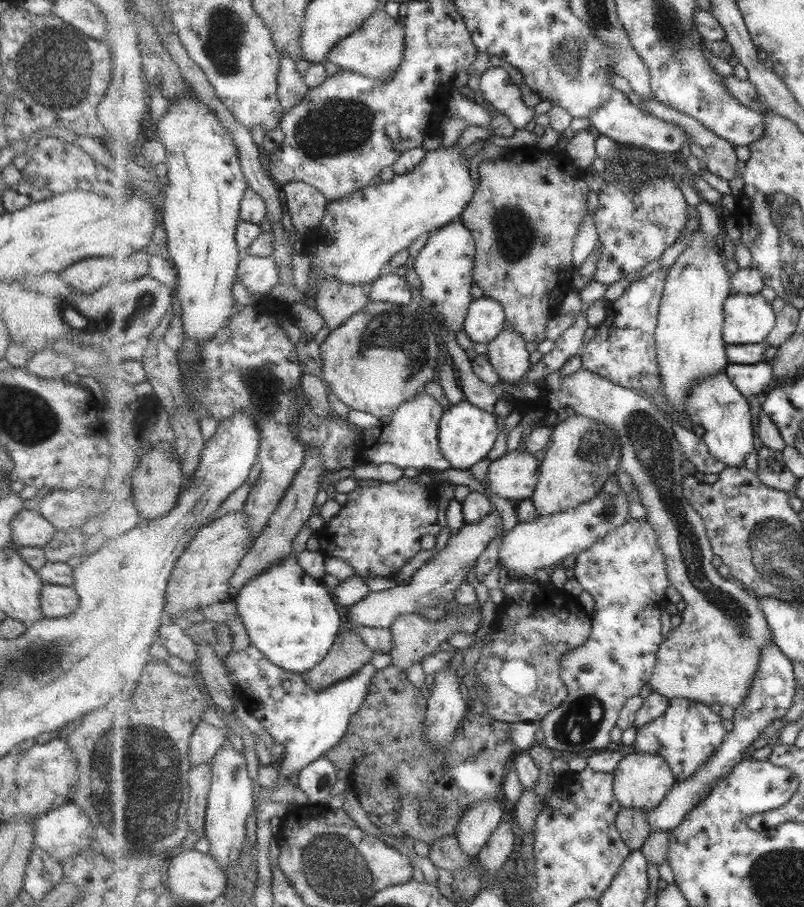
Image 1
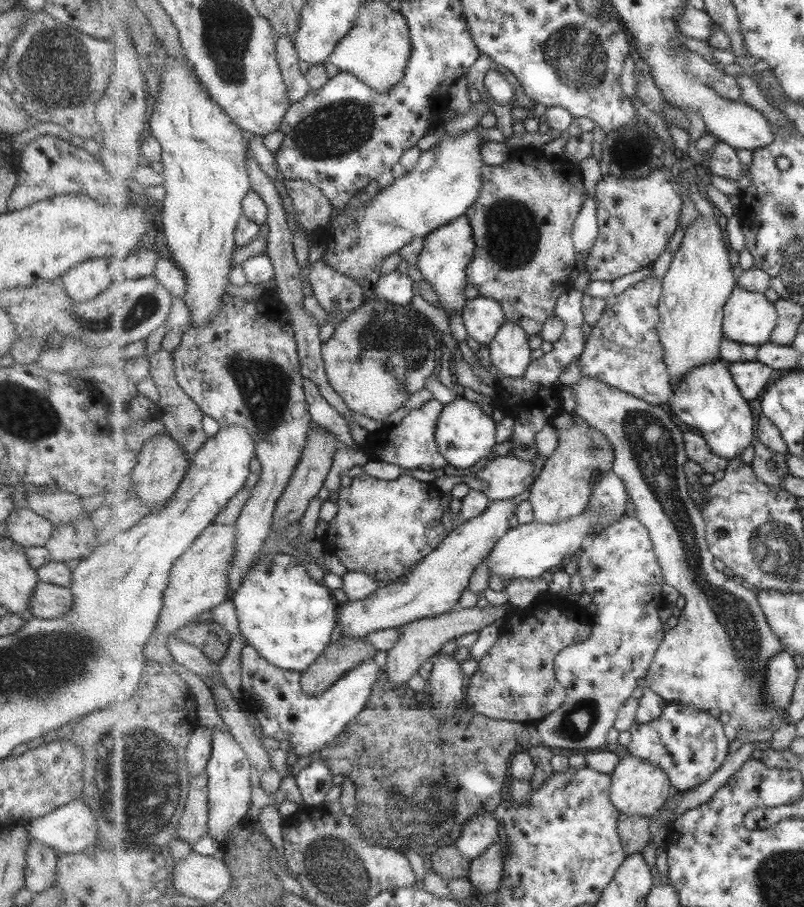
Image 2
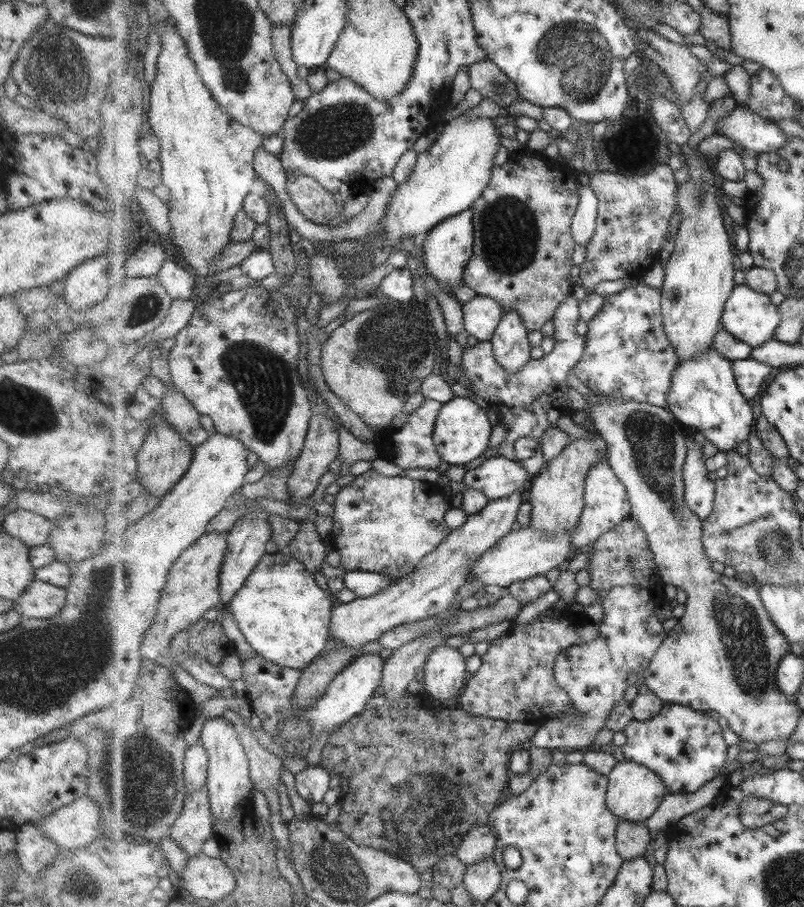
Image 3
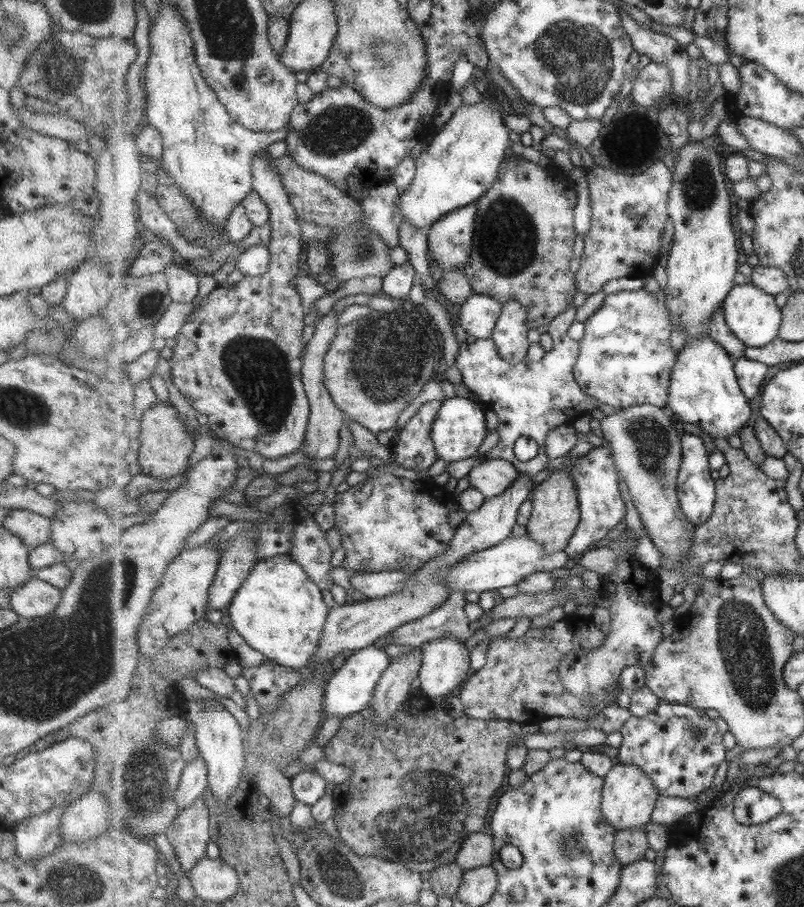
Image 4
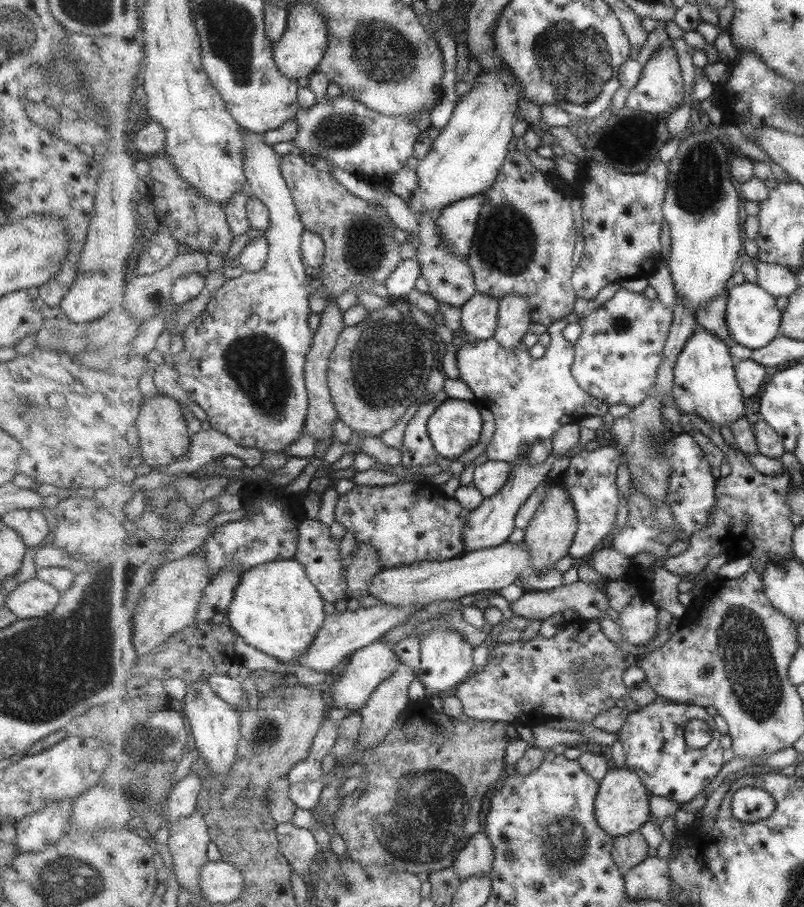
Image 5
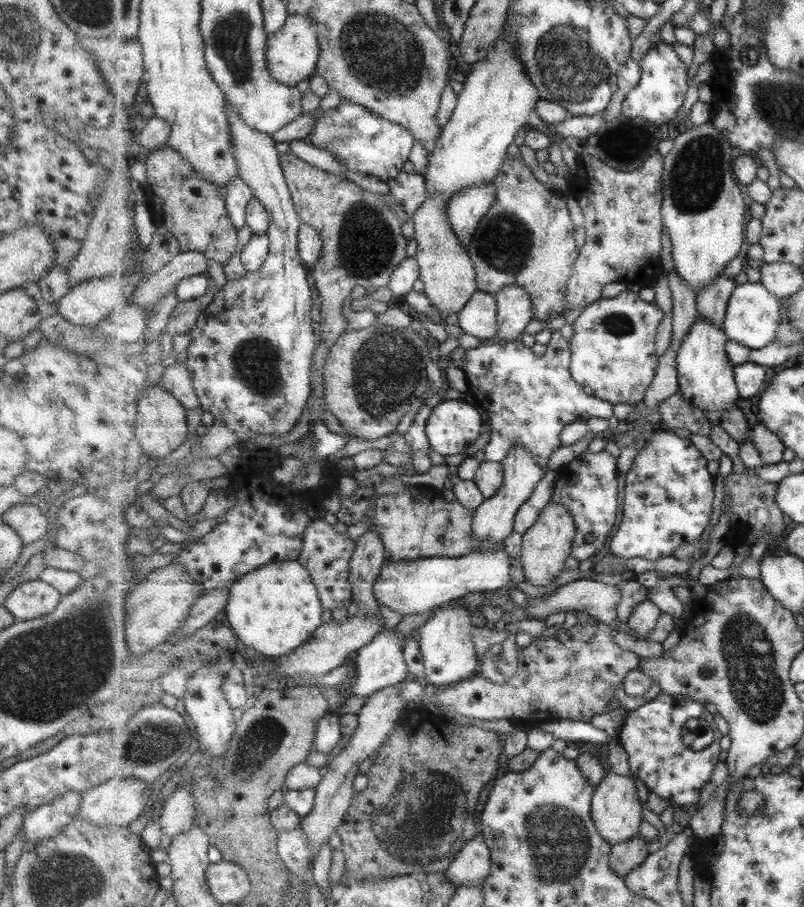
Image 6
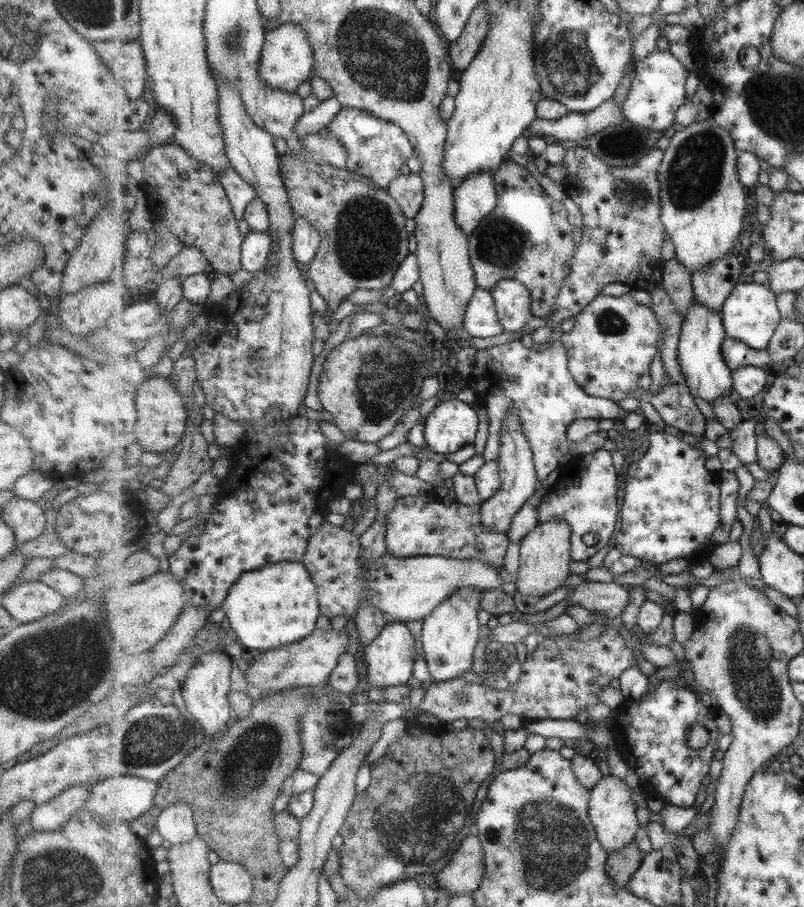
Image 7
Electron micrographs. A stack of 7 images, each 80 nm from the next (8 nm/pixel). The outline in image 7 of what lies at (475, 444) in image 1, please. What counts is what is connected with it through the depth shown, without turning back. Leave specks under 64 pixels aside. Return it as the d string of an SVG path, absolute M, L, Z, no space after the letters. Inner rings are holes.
M444 398L425 420L427 445L438 458L475 444L477 430L477 410L467 402L452 398Z

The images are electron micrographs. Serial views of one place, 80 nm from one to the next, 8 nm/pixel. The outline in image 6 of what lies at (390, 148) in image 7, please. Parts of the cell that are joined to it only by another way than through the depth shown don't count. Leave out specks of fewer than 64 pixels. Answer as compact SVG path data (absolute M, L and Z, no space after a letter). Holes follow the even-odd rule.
M341 102L335 110L320 112L317 110L317 121L311 129L311 135L305 142L341 157L351 171L377 176L388 183L392 178L403 172L405 162L409 160L409 152L413 150L416 136L399 123L375 115L369 109L356 103Z

